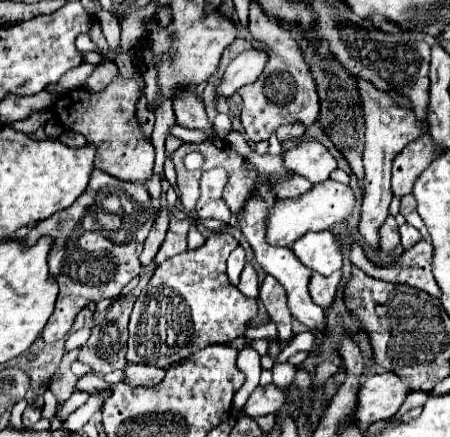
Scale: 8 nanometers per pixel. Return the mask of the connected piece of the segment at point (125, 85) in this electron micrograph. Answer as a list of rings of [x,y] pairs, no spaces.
[[[121,73],[99,93],[67,93],[55,105],[53,111],[65,129],[81,133],[89,143],[97,145],[95,167],[125,179],[125,181],[145,181],[151,177],[155,147],[149,137],[145,137],[143,127],[137,119],[137,101],[143,93],[143,87],[137,79],[127,79]]]

